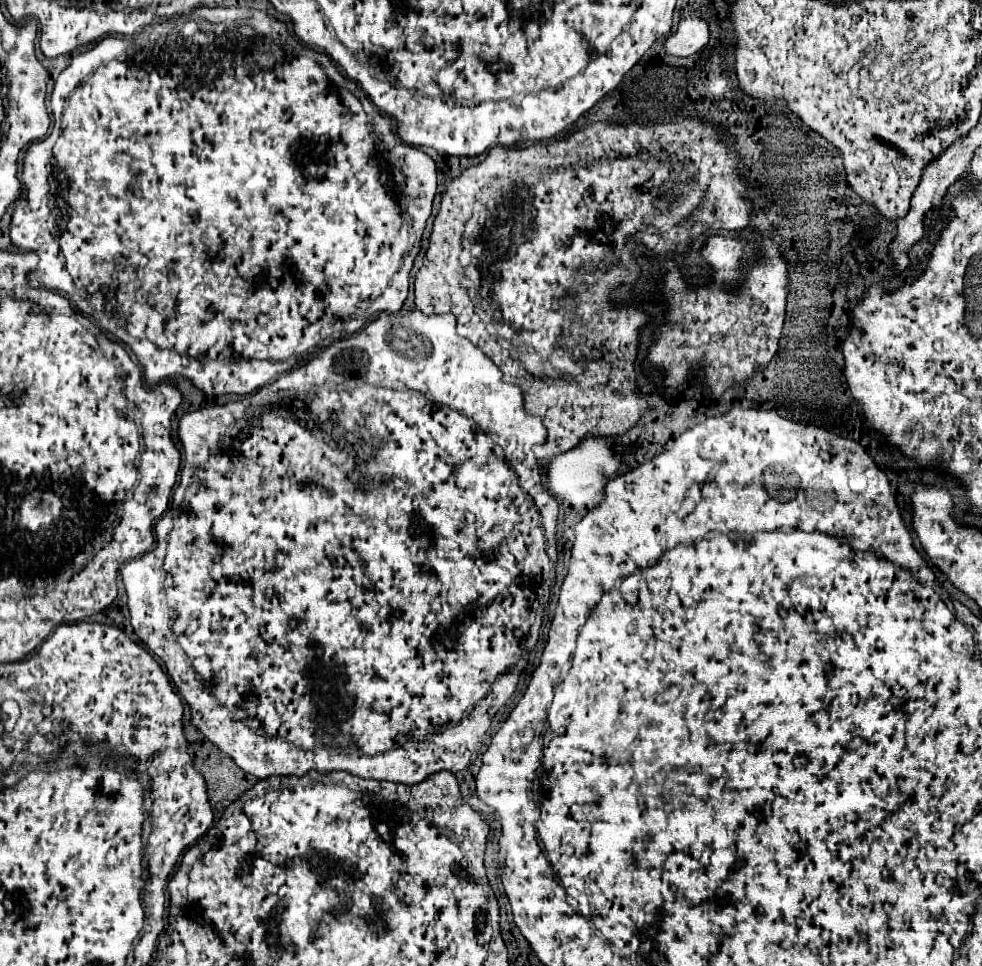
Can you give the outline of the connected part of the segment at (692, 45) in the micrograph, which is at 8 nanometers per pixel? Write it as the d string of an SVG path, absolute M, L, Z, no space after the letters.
M686 17L680 21L676 33L672 33L666 39L664 49L666 53L676 57L690 57L702 47L706 47L708 41L710 41L708 23L700 17Z

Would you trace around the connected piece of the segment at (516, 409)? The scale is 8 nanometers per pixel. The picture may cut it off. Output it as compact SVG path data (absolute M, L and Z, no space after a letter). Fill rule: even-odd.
M412 311L408 315L380 313L378 319L368 323L362 331L334 341L308 363L280 375L276 381L264 385L256 393L224 405L206 404L198 411L184 415L180 419L178 437L184 445L186 463L204 463L204 465L198 467L194 475L180 475L180 485L176 487L172 495L172 505L170 505L170 507L178 507L178 511L168 509L156 522L154 527L156 547L146 555L126 563L120 569L120 573L128 593L128 609L132 615L134 633L148 647L152 655L164 661L176 691L184 697L184 701L192 709L192 723L214 745L218 743L220 751L230 755L240 769L244 769L246 773L258 779L266 779L272 775L302 777L314 769L322 775L332 771L346 771L362 779L416 785L422 779L426 779L430 773L446 769L454 773L463 799L475 811L482 815L482 810L495 810L494 807L481 801L476 794L476 777L482 767L482 753L488 749L488 745L492 743L492 737L504 725L504 721L497 723L497 713L516 691L518 677L526 667L526 661L524 661L526 653L522 653L522 645L526 645L526 637L531 630L538 628L539 631L540 625L536 625L536 622L541 620L542 614L536 614L536 611L538 611L540 599L544 603L548 599L550 587L556 577L557 563L558 503L547 490L544 491L540 467L532 453L534 445L542 445L546 441L546 427L542 419L532 417L524 411L524 399L522 399L520 387L504 383L502 371L492 363L492 359L488 359L478 347L474 347L468 339L456 333L456 319L452 313L446 313L446 315L422 315L420 311ZM334 675L338 679L336 683L342 683L342 675L344 675L344 697L342 695L318 697L318 677L328 677L332 681L330 685L334 685Z

